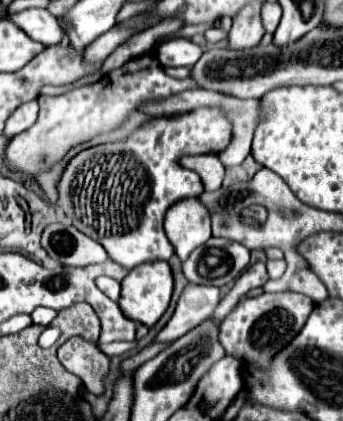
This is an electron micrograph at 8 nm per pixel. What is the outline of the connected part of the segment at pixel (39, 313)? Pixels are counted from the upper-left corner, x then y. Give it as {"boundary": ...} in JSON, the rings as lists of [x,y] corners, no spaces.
{"boundary":[[[35,308],[35,310],[31,312],[31,318],[33,318],[35,324],[49,326],[49,322],[53,320],[53,314],[55,314],[55,312],[51,312],[51,316],[49,316],[49,308]]]}

